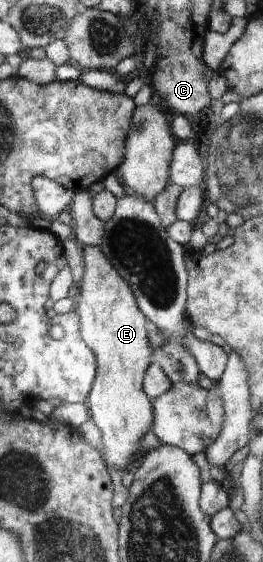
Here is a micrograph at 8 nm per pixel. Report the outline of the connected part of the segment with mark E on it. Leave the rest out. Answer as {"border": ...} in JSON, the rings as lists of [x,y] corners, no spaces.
{"border":[[[84,244],[83,246],[84,273],[80,285],[80,295],[76,299],[74,311],[78,315],[80,336],[90,347],[96,357],[96,373],[86,405],[91,421],[99,428],[102,435],[101,457],[109,469],[126,472],[128,463],[136,453],[142,453],[140,441],[151,429],[154,418],[152,403],[144,392],[143,381],[146,369],[153,362],[155,348],[150,343],[150,326],[146,317],[137,306],[136,299],[118,271],[107,261],[106,255],[100,251],[100,246]]]}

